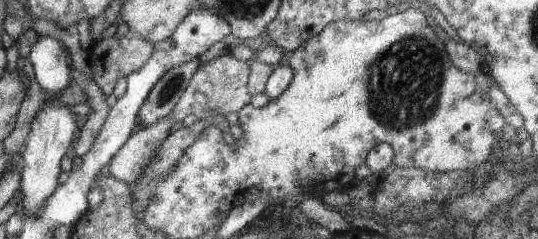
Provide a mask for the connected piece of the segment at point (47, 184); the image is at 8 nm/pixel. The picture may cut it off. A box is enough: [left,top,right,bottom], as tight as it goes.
[19,106,80,218]

